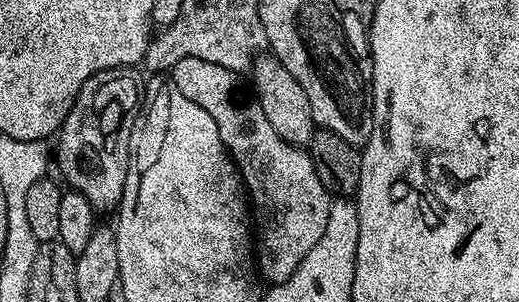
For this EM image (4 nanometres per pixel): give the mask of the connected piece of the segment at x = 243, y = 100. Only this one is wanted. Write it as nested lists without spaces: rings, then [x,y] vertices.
[[[185,57],[172,68],[172,86],[188,101],[196,101],[220,129],[220,137],[230,152],[252,204],[256,224],[256,267],[270,281],[292,277],[304,257],[324,237],[328,225],[332,192],[318,176],[317,162],[303,148],[294,146],[272,129],[264,109],[238,88],[239,72],[212,65],[200,57]]]

